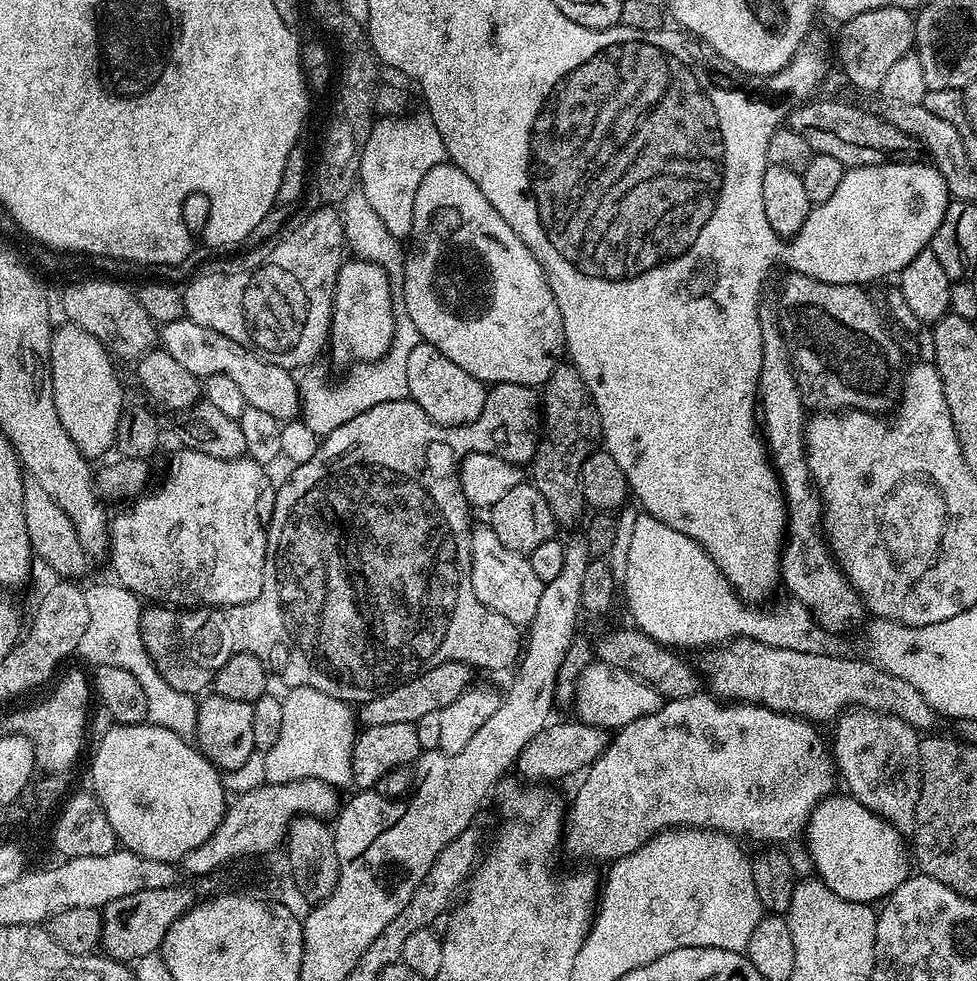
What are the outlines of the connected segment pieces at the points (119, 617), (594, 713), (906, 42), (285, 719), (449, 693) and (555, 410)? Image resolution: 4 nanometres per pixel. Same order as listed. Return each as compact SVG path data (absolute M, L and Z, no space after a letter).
M118 582L111 583L84 588L90 622L86 625L86 634L82 634L78 656L89 660L96 668L122 666L122 670L134 674L146 694L147 723L162 726L162 730L171 730L173 734L178 734L178 738L191 741L195 737L198 722L197 697L191 692L174 690L174 686L170 686L170 682L158 674L150 654L146 654L146 646L140 634L141 597Z
M593 662L576 680L574 709L581 721L599 728L619 730L625 724L634 722L643 716L654 714L660 709L661 696L646 682L642 682L631 672L615 668L609 664Z
M883 8L882 10L866 10L866 14L858 14L854 18L843 21L839 25L840 37L834 40L834 56L840 59L840 68L844 71L844 76L856 88L861 88L864 92L875 93L882 86L882 81L886 79L888 73L907 52L913 51L916 42L916 26L912 12L907 12L901 8Z
M290 688L283 693L282 734L271 750L264 753L266 781L269 784L285 784L295 780L314 778L344 790L352 784L352 751L358 735L358 720L354 708L347 700L339 700L322 690L313 688Z
M451 660L442 666L428 668L419 672L413 680L399 684L397 688L391 688L372 700L363 701L358 708L358 720L364 728L370 726L390 726L394 722L403 724L415 724L422 714L434 714L440 709L450 706L454 698L458 698L473 683L473 669L463 660Z
M561 362L542 385L542 428L546 438L537 444L536 453L531 458L531 483L535 484L542 498L546 498L546 506L550 506L550 514L554 514L557 525L576 524L586 516L580 485L582 462L586 462L591 452L597 451L602 437L592 395L571 363Z

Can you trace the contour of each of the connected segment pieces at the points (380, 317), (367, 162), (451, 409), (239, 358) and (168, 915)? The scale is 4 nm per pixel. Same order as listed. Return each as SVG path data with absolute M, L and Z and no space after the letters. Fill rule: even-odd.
M345 259L336 279L336 291L332 294L332 326L330 350L336 364L351 366L373 360L381 360L392 341L396 312L392 308L393 281L388 274L369 260Z
M409 116L379 119L372 127L360 155L358 184L369 199L370 206L396 239L407 239L413 230L414 196L422 178L436 165L447 161L445 142L431 121Z
M421 342L410 350L410 358L406 361L406 382L409 397L426 410L433 425L445 430L451 428L467 429L482 414L482 406L486 406L488 388L484 381L466 374L462 366L450 362L442 350Z
M187 318L175 320L159 329L158 344L170 354L170 358L177 360L197 378L226 375L244 395L245 405L257 407L279 422L294 420L301 415L302 401L298 380L292 377L295 375L289 369L260 359L255 352L240 348L230 338L218 334L218 330L198 326L198 322Z
M180 887L142 890L107 904L100 917L100 944L103 951L125 962L135 962L144 956L159 953L160 943L164 941L168 927L194 903L191 890Z

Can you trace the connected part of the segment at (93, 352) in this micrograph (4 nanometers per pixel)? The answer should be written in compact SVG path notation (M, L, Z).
M64 322L52 334L52 345L48 347L48 360L52 369L52 393L58 418L66 426L66 434L78 446L83 456L95 458L111 449L116 443L118 418L126 407L124 388L116 373L113 357L107 348L86 330L76 324Z

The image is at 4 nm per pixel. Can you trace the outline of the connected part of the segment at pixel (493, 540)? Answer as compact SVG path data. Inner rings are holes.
M486 524L476 526L472 531L471 586L483 605L518 626L526 626L532 622L544 589L544 584L531 569L527 557L502 545L492 528Z

